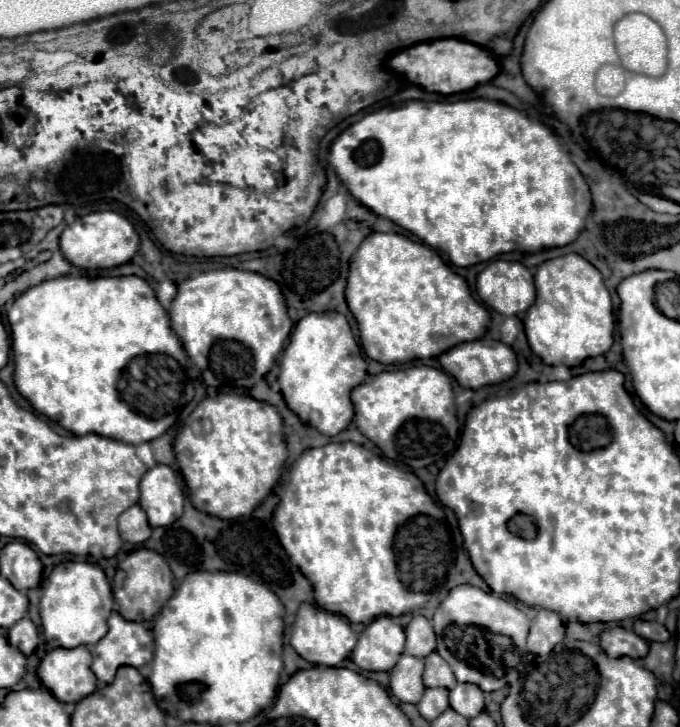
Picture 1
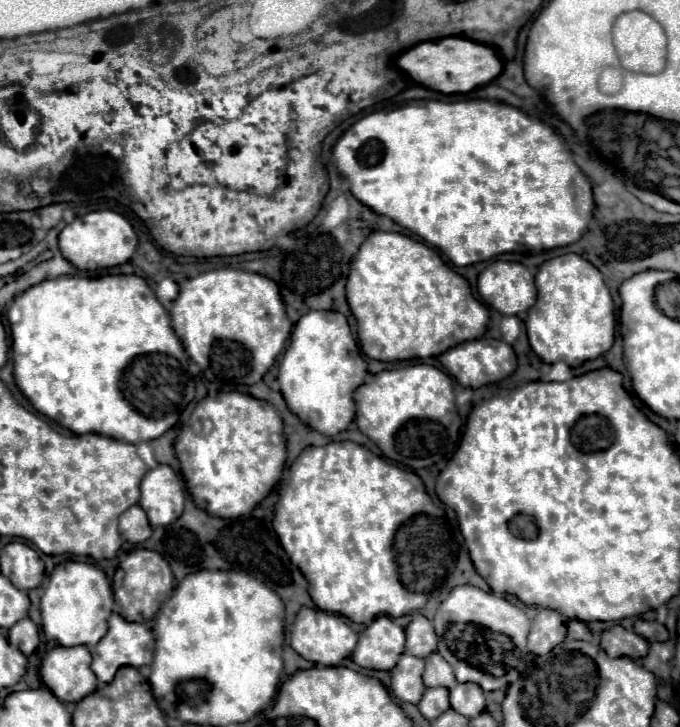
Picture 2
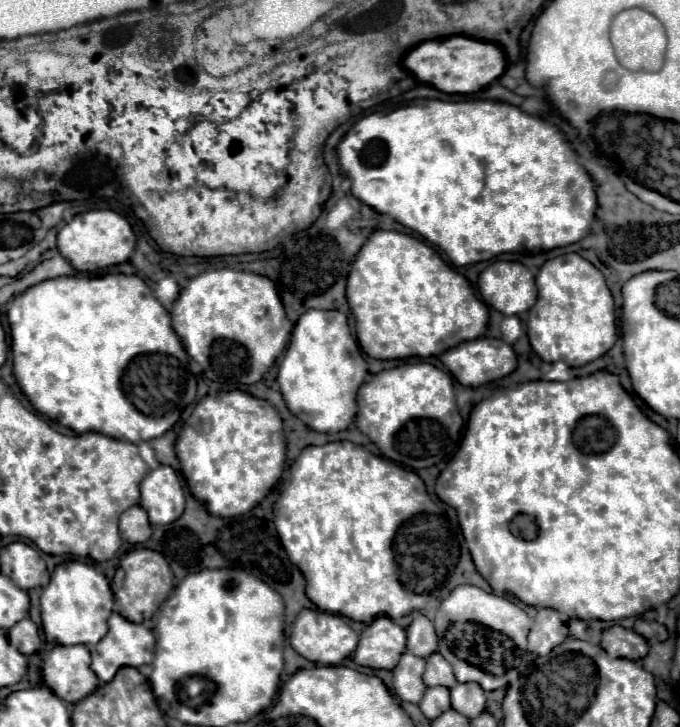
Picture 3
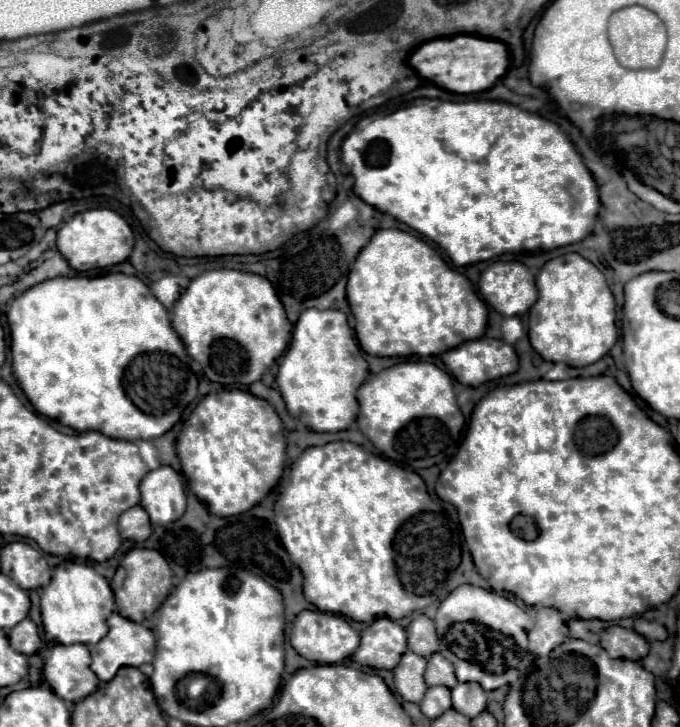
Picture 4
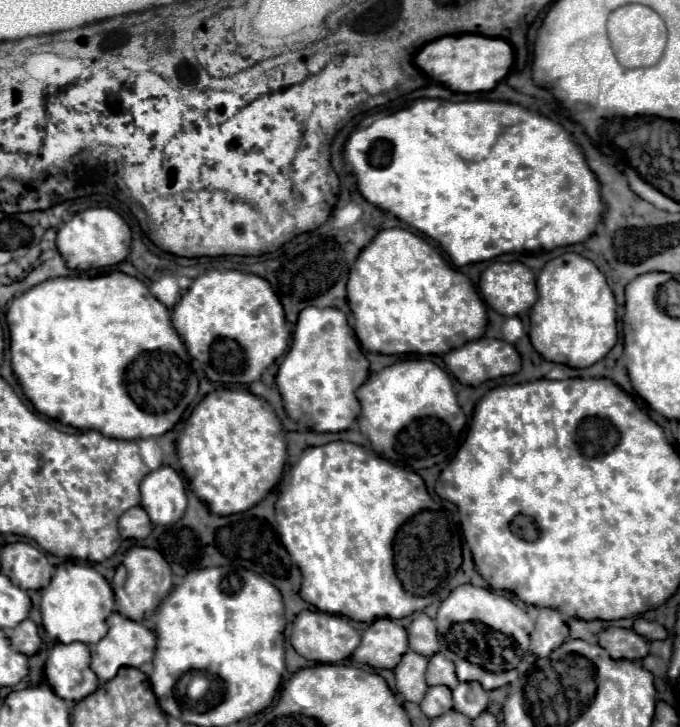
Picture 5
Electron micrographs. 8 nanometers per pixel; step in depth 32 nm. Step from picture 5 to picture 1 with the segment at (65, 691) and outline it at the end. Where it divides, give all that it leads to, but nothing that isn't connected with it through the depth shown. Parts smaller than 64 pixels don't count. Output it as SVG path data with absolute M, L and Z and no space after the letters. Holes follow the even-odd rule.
M86 646L70 650L54 648L42 658L38 676L60 702L78 702L92 694L98 686L90 664L92 656Z

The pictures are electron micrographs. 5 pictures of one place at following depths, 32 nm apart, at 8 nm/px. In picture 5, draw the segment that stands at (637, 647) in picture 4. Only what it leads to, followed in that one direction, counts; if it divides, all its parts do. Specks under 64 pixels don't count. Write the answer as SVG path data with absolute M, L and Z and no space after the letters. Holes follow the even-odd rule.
M606 628L598 634L598 644L608 650L614 660L640 660L648 654L648 640L626 628Z

